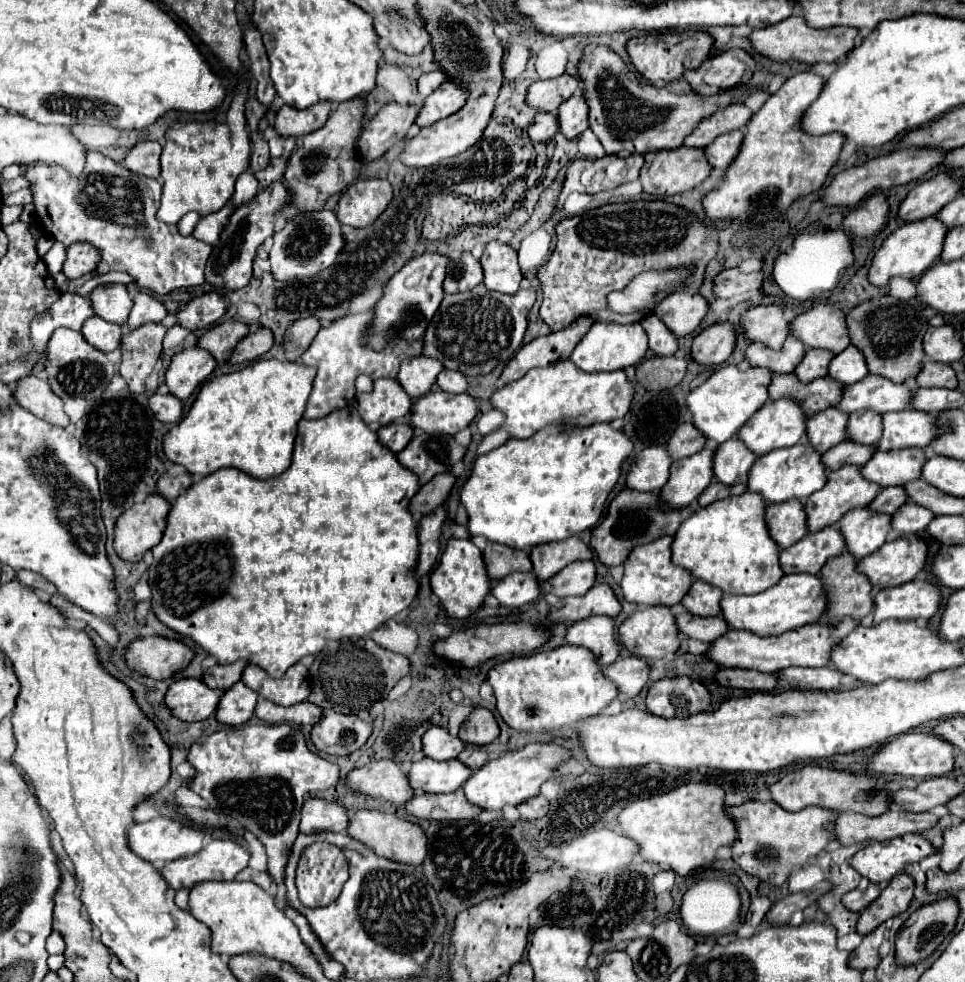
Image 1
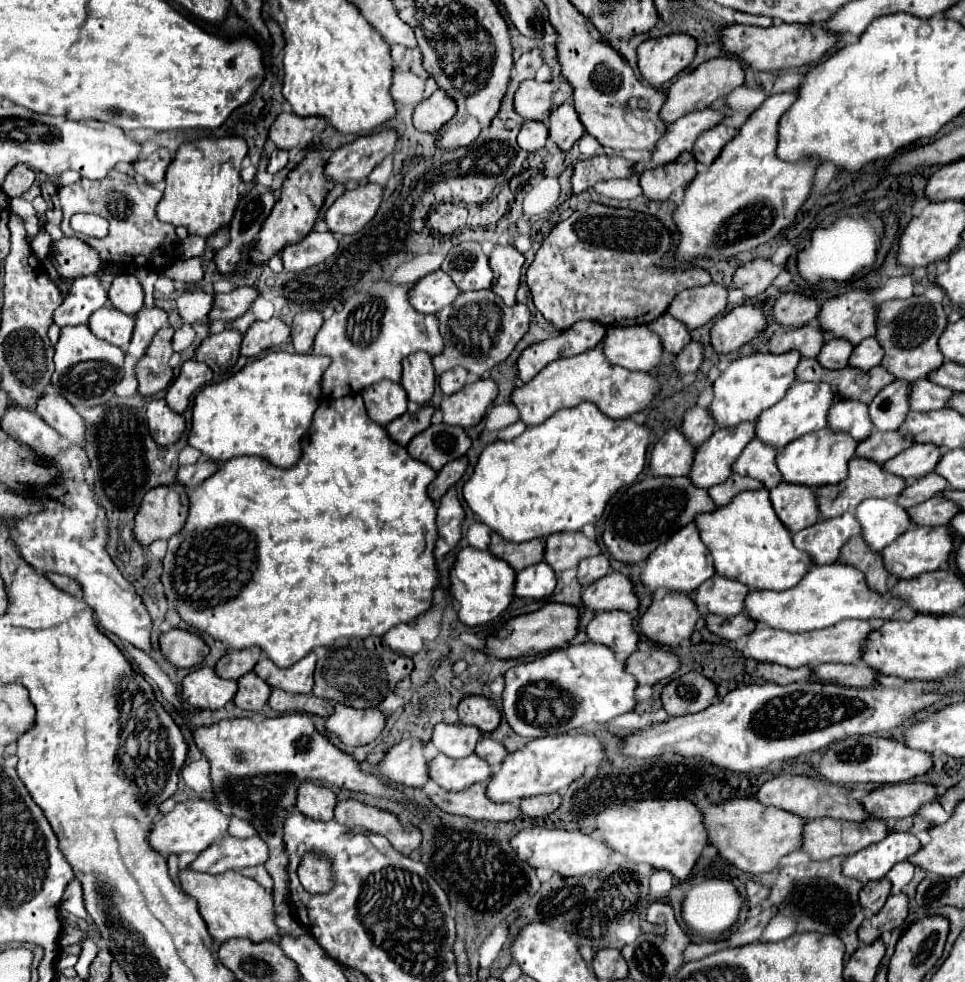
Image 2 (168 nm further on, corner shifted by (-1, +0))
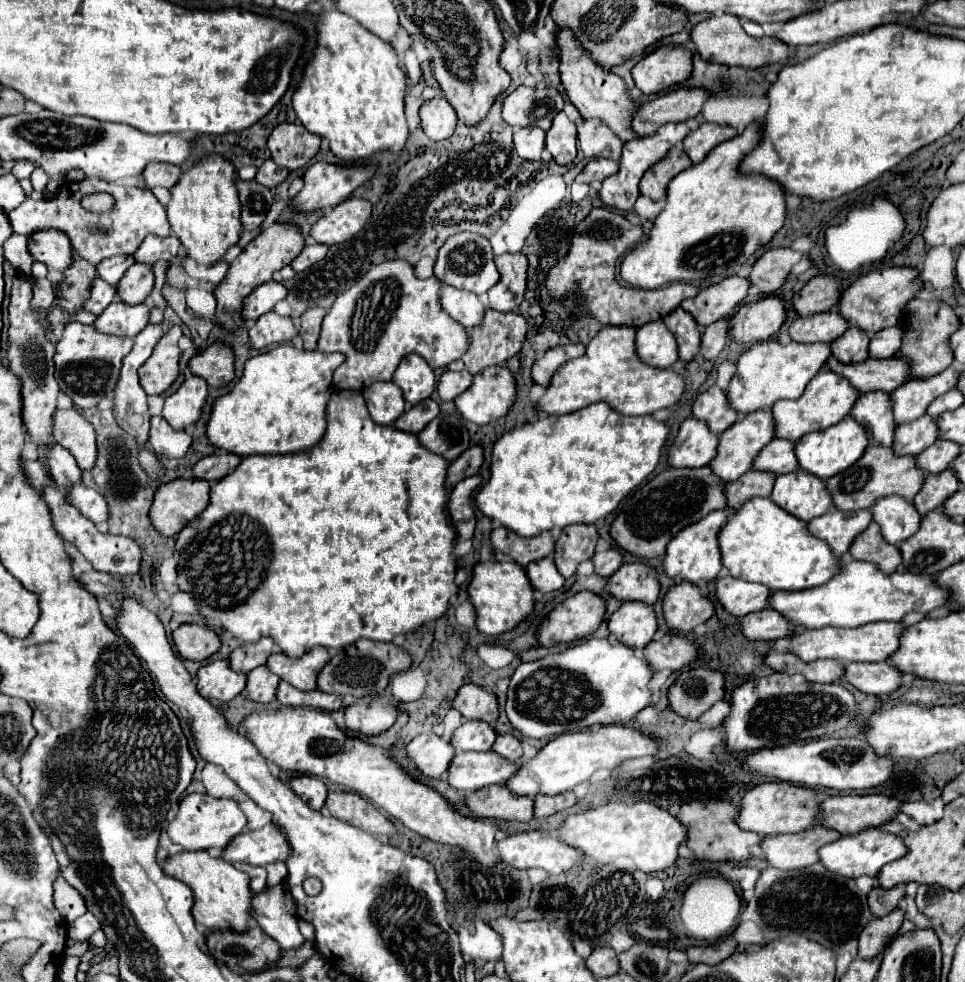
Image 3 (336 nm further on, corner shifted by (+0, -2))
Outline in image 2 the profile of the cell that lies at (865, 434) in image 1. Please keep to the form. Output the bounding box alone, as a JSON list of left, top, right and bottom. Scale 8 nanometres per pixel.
[869,380,911,430]

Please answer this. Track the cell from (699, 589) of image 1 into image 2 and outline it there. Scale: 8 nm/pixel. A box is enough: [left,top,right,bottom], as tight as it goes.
[695,574,749,616]

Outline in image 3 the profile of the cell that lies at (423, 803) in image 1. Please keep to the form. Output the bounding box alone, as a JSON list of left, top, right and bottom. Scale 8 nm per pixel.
[464,784,534,822]

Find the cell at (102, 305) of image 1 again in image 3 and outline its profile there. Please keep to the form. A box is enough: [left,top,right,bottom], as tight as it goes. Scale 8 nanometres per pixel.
[116,262,154,304]

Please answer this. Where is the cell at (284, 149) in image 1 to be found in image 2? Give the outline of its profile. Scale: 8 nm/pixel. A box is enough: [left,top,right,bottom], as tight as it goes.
[267,150,287,174]

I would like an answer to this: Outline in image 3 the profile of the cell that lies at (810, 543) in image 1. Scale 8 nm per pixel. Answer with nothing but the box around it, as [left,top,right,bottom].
[808,510,872,558]

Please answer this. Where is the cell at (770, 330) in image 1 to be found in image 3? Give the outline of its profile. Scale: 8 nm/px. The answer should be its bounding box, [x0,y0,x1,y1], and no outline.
[792,276,840,316]

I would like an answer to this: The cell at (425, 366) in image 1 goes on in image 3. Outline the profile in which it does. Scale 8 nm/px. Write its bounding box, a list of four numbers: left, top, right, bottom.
[392,354,434,406]

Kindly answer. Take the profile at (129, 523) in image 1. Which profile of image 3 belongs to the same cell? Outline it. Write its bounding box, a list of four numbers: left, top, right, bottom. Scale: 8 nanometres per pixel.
[150,478,208,536]

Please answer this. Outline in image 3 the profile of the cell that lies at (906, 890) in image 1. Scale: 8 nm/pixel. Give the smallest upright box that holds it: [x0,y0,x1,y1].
[858,908,904,958]

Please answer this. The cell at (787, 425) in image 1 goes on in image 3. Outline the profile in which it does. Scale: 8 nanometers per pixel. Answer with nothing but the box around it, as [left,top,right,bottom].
[772,368,860,442]

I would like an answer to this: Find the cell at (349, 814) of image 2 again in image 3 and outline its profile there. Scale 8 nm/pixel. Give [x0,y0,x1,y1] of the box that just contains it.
[326,792,396,836]

